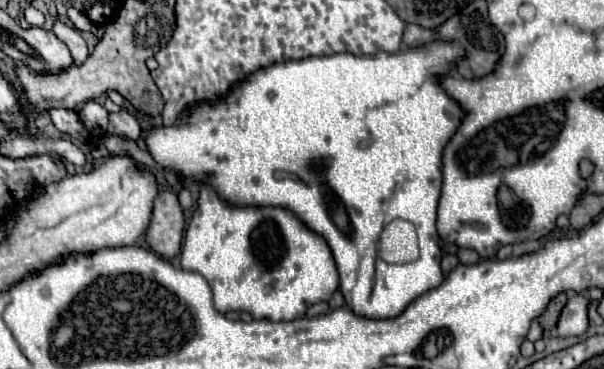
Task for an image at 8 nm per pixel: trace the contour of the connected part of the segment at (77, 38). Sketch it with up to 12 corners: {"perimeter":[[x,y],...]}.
{"perimeter":[[62,21],[50,31],[70,49],[76,65],[88,59],[88,47],[80,31]]}

